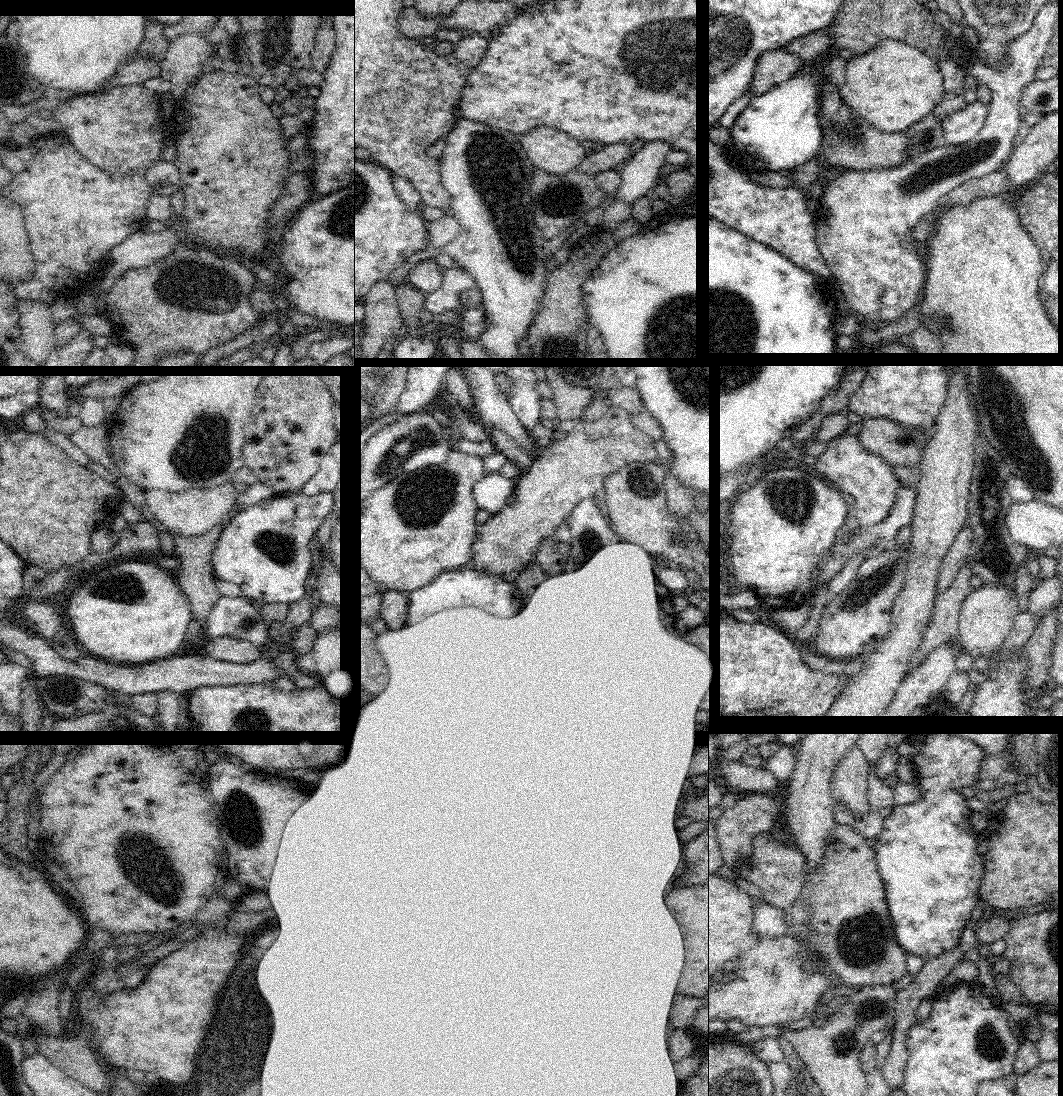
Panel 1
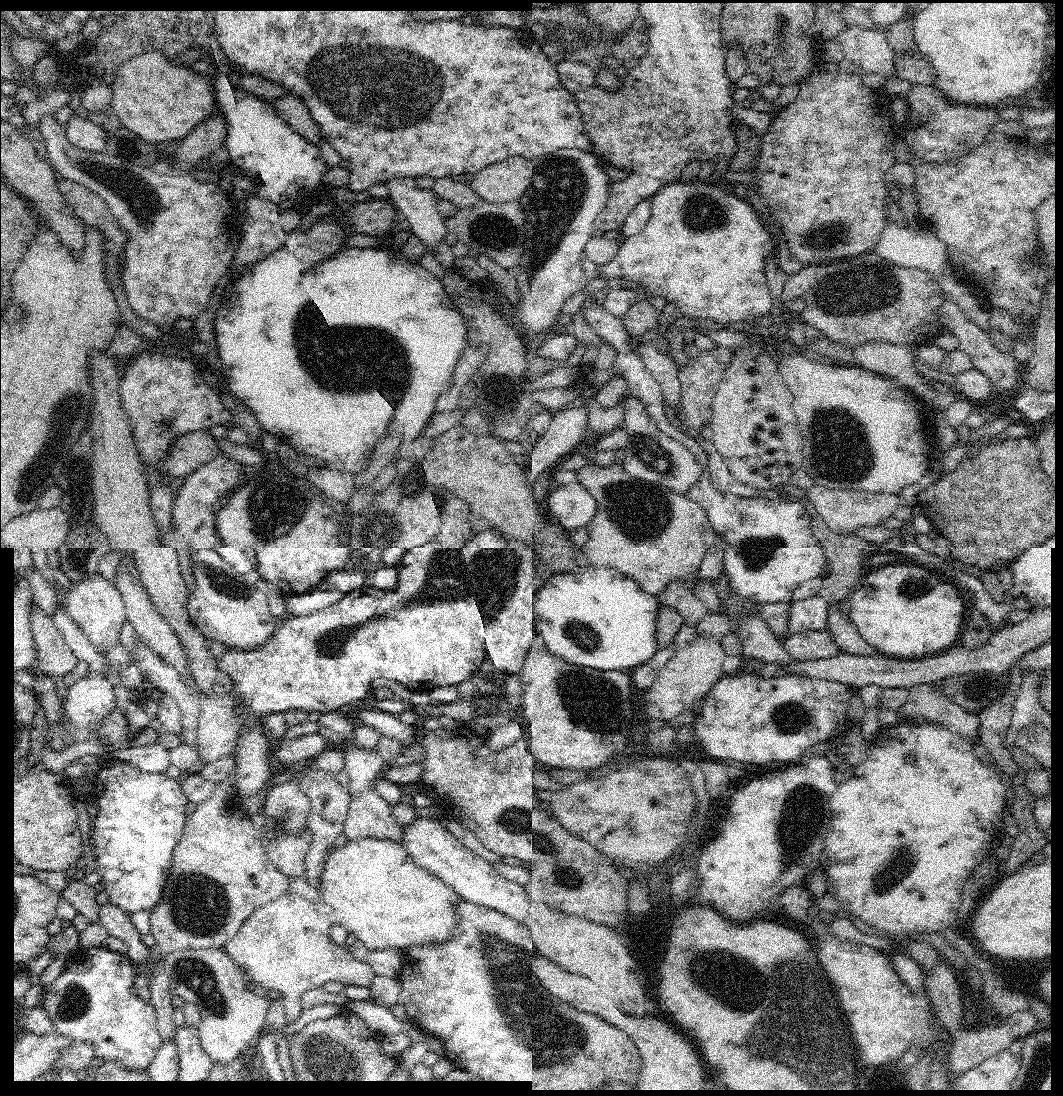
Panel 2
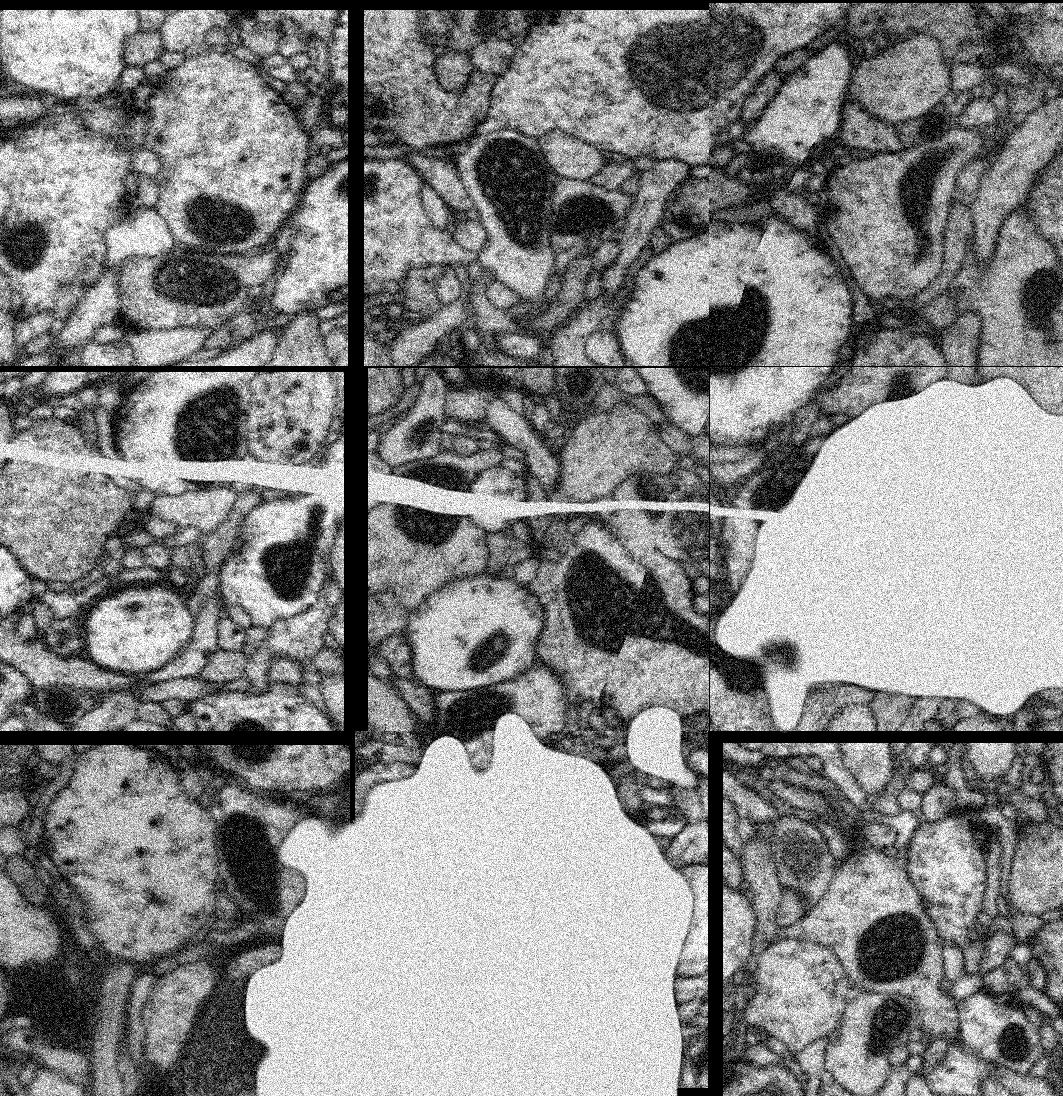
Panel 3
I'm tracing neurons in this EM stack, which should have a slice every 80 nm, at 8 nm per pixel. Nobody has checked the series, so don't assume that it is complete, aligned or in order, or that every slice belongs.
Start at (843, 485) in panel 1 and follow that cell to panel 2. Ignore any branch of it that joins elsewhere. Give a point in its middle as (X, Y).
(192, 546)

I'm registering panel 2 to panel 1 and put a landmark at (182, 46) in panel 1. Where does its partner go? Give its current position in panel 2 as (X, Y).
(877, 48)

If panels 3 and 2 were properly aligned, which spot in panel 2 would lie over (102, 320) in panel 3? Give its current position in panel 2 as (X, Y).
(947, 327)

